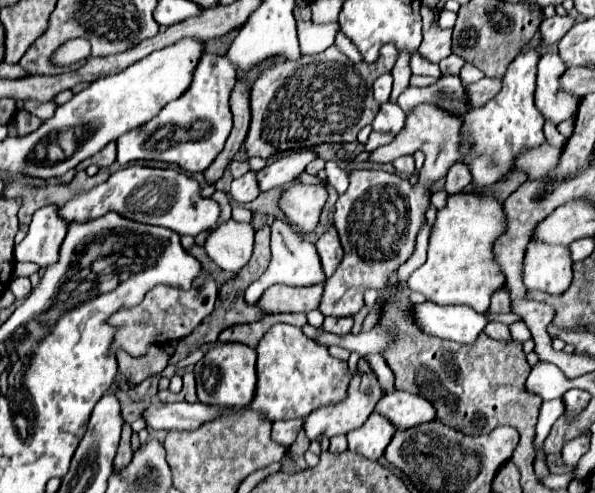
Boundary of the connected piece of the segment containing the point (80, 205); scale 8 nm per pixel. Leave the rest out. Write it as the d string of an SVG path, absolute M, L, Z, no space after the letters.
M128 164L110 174L106 182L80 196L74 196L62 206L62 216L66 222L94 220L110 210L116 210L136 222L170 228L180 236L198 236L204 230L214 230L220 218L220 204L202 196L202 188L194 176L184 174L178 168L150 168L140 164Z

